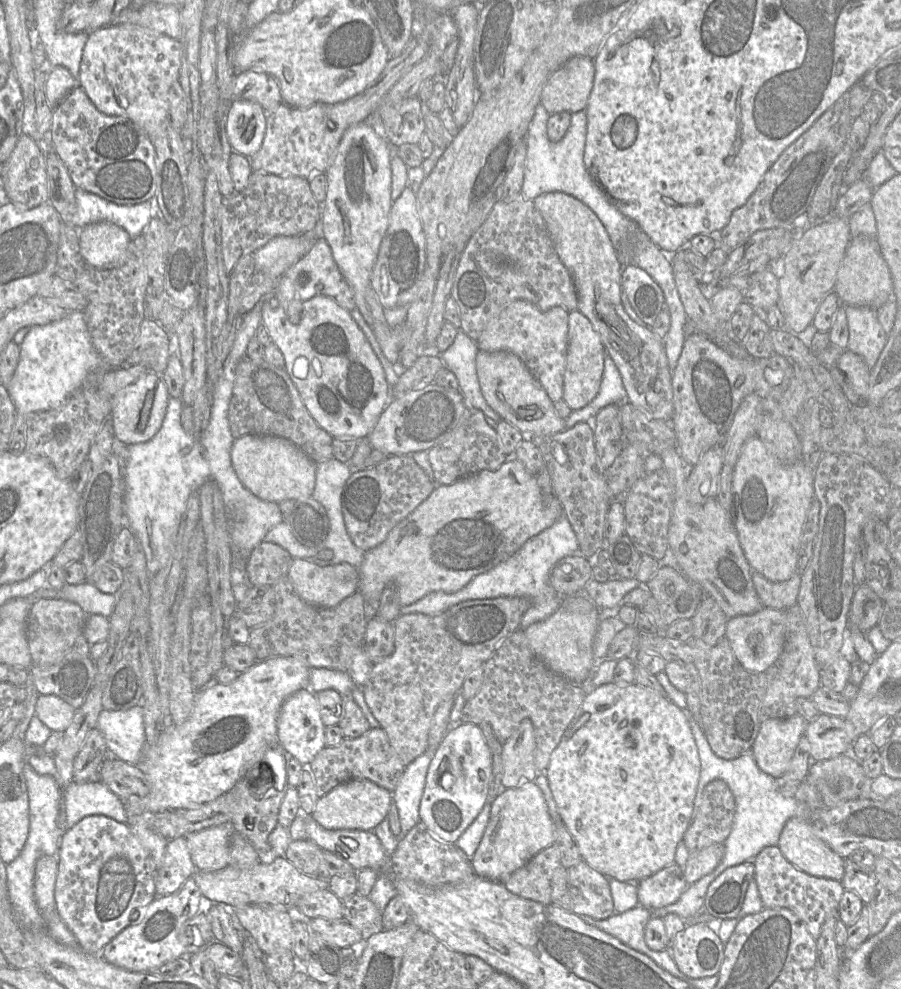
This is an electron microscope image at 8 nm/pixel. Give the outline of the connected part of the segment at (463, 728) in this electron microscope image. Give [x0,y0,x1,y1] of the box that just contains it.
[420,724,492,843]

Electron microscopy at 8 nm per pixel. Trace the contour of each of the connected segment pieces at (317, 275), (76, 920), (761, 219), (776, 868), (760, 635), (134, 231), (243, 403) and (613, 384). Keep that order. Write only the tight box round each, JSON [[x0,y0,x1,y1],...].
[[274,237,356,324],[54,815,157,955],[713,92,853,254],[753,846,845,939],[726,607,787,672],[70,188,150,239],[228,357,334,464],[565,354,627,428]]

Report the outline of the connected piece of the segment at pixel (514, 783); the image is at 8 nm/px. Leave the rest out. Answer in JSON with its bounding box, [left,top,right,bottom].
[502,719,545,789]

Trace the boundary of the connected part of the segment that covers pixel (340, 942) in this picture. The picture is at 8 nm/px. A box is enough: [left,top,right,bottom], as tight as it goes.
[306,918,363,948]

